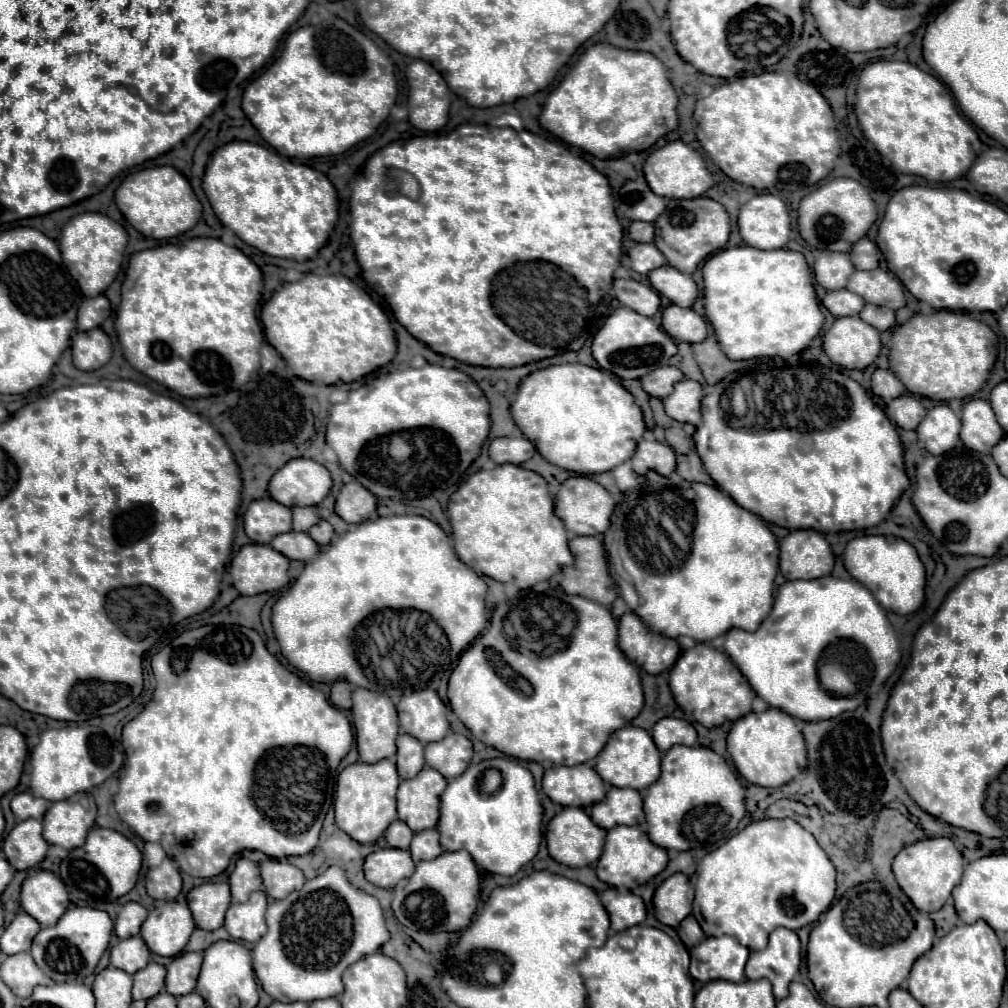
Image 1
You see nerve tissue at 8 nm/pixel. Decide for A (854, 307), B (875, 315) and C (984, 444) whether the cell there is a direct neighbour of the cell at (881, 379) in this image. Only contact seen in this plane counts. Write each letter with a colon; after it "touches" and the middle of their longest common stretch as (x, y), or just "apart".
A: apart
B: apart
C: apart

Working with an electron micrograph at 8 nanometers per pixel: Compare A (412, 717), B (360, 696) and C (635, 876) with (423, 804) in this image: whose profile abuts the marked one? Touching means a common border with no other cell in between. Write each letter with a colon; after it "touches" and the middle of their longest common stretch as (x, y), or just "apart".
A: apart
B: apart
C: apart

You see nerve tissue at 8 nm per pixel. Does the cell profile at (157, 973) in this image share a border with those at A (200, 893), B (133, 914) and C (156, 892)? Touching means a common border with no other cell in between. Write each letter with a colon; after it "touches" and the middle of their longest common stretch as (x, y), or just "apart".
A: apart
B: apart
C: apart

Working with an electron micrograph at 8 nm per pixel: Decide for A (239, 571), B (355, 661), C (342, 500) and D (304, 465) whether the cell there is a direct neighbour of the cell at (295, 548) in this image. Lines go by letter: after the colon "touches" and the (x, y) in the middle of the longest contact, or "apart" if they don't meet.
A: touches (281, 553)
B: touches (314, 558)
C: apart
D: apart

